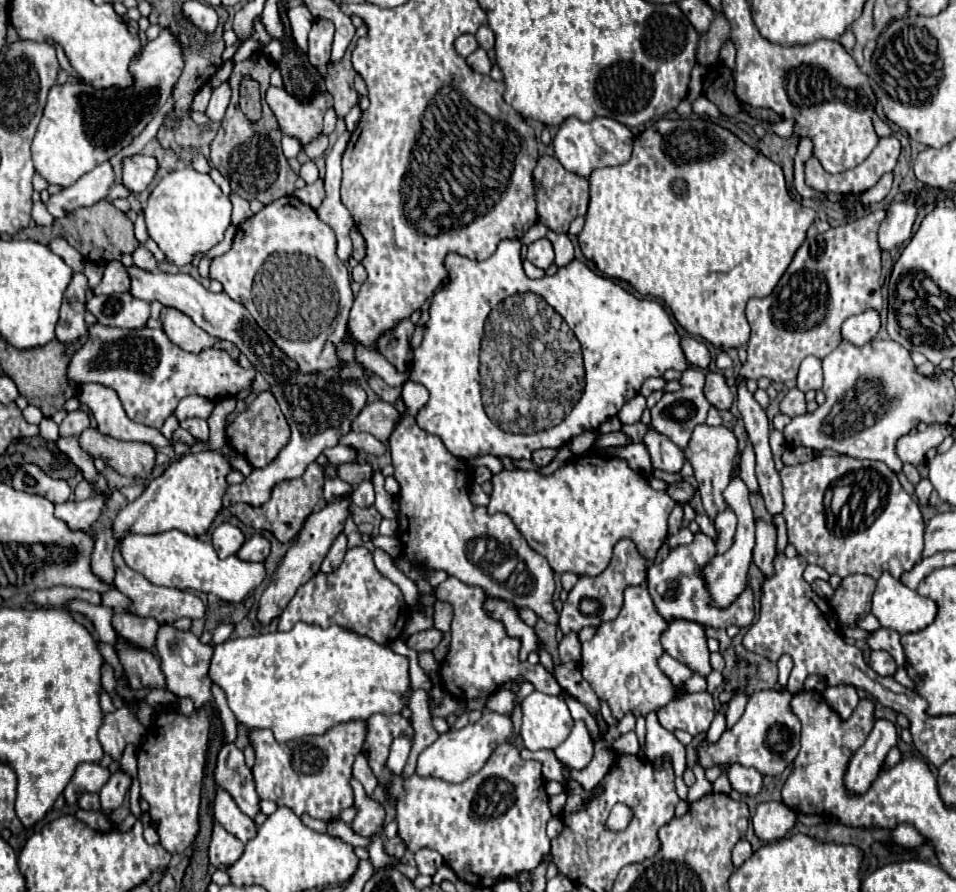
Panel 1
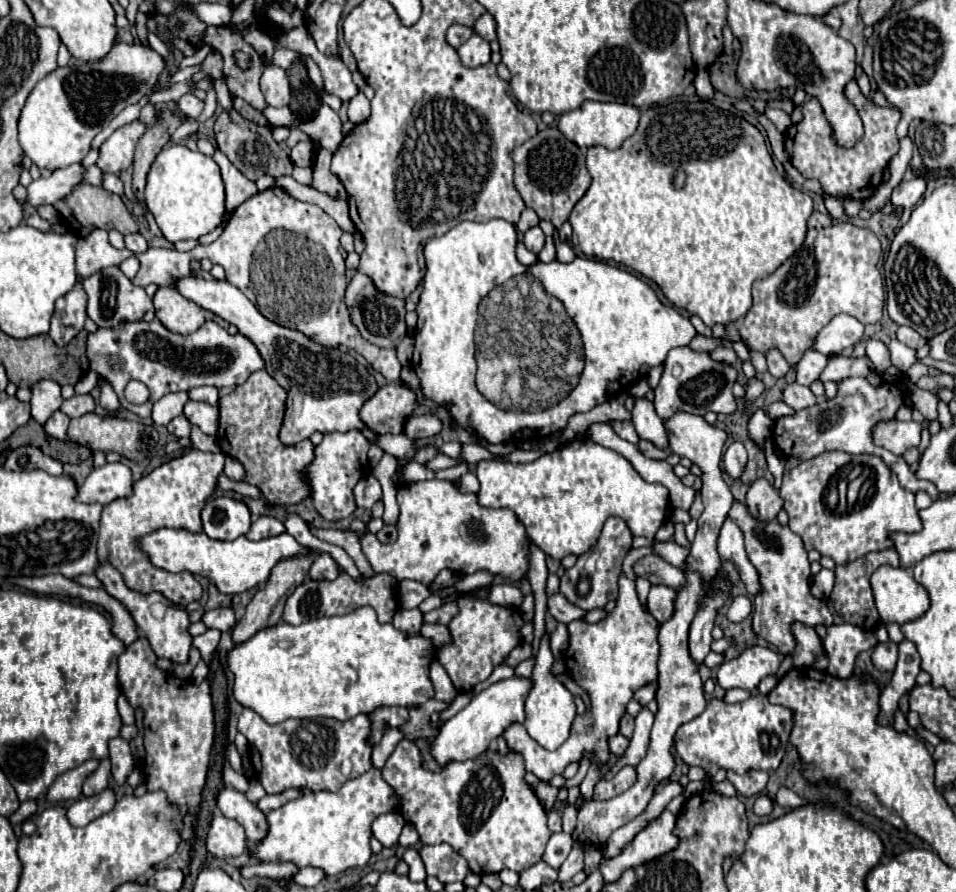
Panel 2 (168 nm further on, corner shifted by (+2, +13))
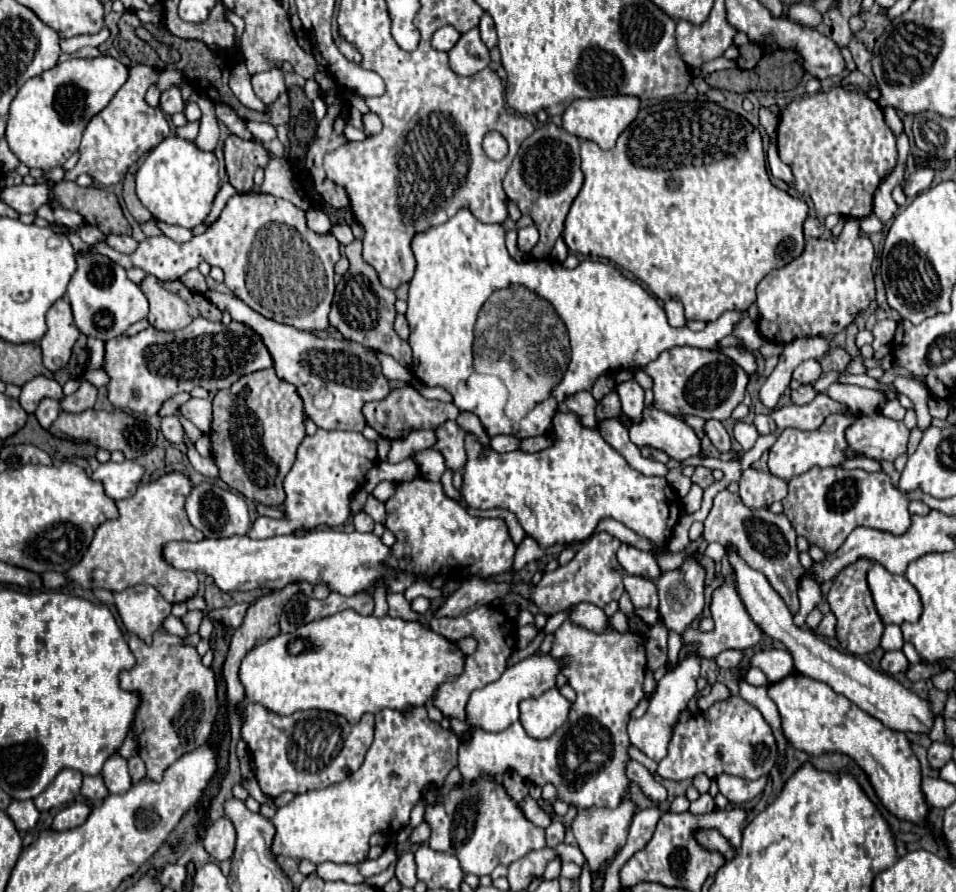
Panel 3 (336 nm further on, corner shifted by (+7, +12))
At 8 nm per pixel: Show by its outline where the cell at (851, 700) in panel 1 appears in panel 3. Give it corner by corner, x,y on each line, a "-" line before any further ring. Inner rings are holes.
832,613
824,615
822,623
818,625
818,635
822,635
822,637
836,637
836,617

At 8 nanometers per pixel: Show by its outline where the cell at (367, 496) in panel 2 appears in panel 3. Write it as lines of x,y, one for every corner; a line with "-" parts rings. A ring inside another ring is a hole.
372,493
368,495
368,499
366,499
366,503
364,503
364,513
368,513
374,521
380,521
380,523
384,523
384,519
386,519
384,503
378,501

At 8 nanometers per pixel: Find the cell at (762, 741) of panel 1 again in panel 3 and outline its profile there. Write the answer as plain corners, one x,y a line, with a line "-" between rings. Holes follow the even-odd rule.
730,697
724,701
716,701
702,715
692,715
690,719
678,721
672,727
668,755
658,763
658,775
674,781
692,779
698,773
704,773
710,779
718,777
720,773
758,779
770,773
776,757
776,741
762,713
756,707
748,705
742,697

